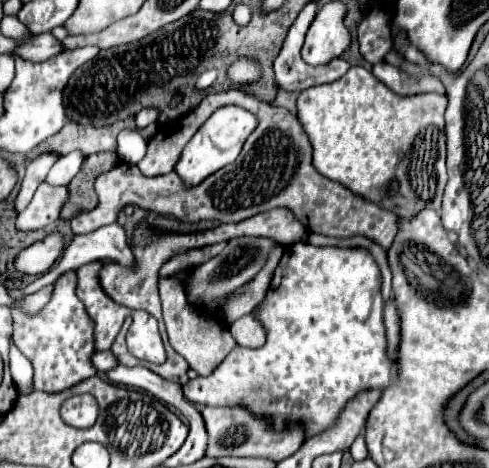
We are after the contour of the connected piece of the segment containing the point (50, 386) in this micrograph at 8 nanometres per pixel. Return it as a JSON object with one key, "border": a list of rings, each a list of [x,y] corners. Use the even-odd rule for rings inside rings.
{"border":[[[68,272],[56,280],[54,294],[42,312],[26,316],[20,314],[20,310],[12,310],[14,316],[12,338],[16,348],[34,366],[34,390],[62,392],[90,376],[96,376],[96,370],[90,364],[90,356],[94,352],[94,338],[92,338],[94,322],[92,318],[88,318],[84,304],[76,298],[74,290],[76,290],[76,272]]]}

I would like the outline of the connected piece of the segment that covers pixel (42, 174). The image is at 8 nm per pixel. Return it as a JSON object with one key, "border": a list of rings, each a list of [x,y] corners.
{"border":[[[42,154],[42,156],[38,156],[36,160],[32,160],[26,166],[26,174],[24,174],[22,182],[20,182],[20,190],[18,190],[18,196],[14,200],[14,210],[16,212],[22,212],[28,206],[28,202],[32,200],[36,188],[44,182],[48,170],[52,168],[52,164],[56,160],[58,160],[56,154]]]}

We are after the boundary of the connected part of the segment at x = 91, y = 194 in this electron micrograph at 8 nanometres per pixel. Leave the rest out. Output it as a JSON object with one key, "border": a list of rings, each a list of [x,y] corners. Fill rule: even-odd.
{"border":[[[82,170],[74,176],[74,180],[66,186],[68,200],[62,206],[60,218],[70,220],[72,216],[92,210],[98,204],[98,194],[94,190],[94,180],[98,174],[82,174]]]}

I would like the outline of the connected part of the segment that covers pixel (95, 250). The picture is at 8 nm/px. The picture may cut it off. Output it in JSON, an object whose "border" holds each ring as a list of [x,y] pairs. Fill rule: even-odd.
{"border":[[[114,222],[110,226],[102,226],[84,236],[74,236],[72,244],[64,250],[60,264],[56,264],[56,268],[52,268],[42,278],[32,282],[30,288],[26,288],[26,292],[36,292],[42,286],[52,284],[52,280],[56,280],[58,274],[62,274],[66,270],[76,270],[88,262],[102,260],[102,258],[110,258],[128,268],[134,266],[132,250],[128,248],[124,228],[118,222]]]}

